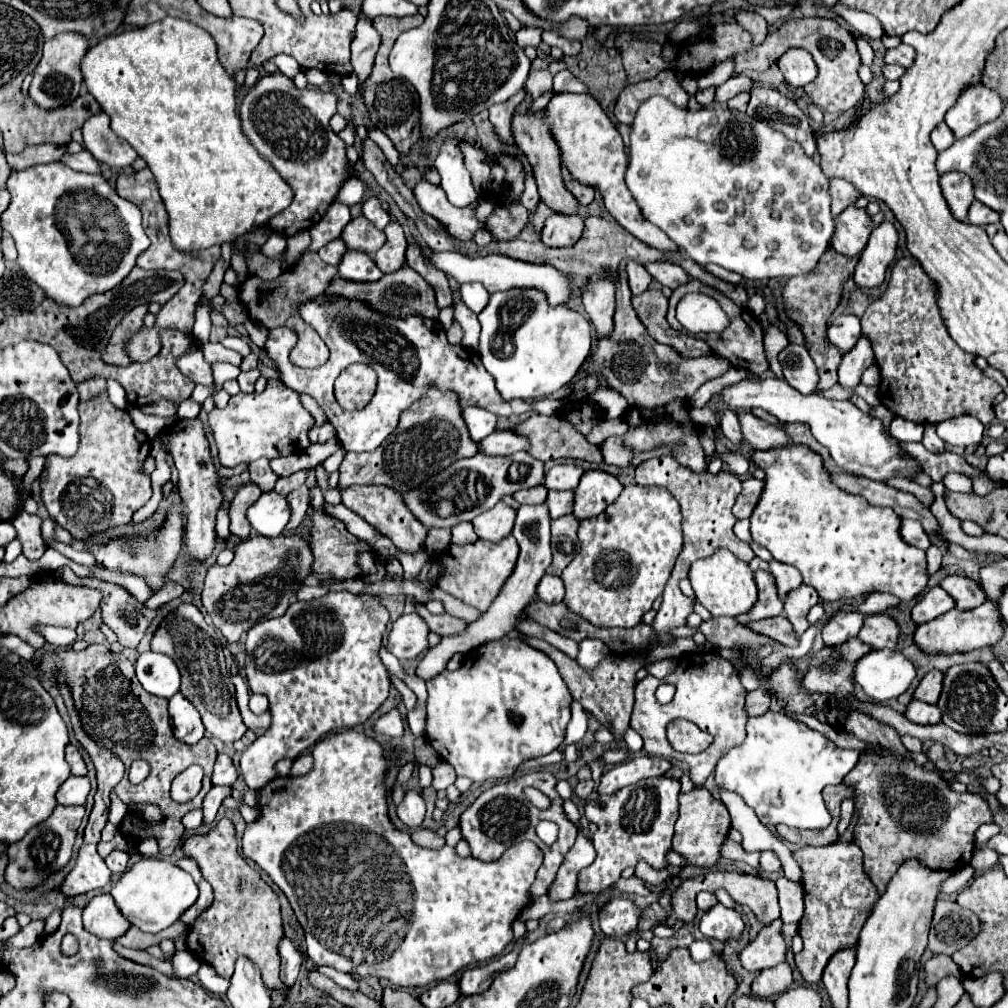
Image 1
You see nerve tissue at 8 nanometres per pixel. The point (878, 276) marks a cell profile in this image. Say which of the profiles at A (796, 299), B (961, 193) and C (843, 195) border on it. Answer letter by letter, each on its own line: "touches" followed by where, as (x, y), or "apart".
A: touches (856, 265)
B: apart
C: apart

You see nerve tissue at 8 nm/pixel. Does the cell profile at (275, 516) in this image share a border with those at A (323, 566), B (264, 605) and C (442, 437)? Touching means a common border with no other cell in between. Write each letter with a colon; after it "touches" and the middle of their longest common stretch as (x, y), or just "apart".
A: apart
B: touches (269, 536)
C: apart

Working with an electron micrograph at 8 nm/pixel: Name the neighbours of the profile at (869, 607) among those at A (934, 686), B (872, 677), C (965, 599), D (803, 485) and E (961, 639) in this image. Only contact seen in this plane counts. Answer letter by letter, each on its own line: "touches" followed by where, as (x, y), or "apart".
A: apart
B: apart
C: apart
D: touches (888, 592)
E: apart

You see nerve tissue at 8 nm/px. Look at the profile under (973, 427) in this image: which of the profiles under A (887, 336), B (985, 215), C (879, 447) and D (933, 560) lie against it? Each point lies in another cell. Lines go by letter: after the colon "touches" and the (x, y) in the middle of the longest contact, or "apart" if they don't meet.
A: touches (962, 415)
B: apart
C: apart
D: apart

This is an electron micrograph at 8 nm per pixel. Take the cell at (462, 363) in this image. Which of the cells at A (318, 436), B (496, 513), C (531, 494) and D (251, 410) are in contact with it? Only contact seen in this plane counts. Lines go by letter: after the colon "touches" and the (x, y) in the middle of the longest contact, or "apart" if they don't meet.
A: touches (332, 426)
B: apart
C: apart
D: touches (288, 386)

